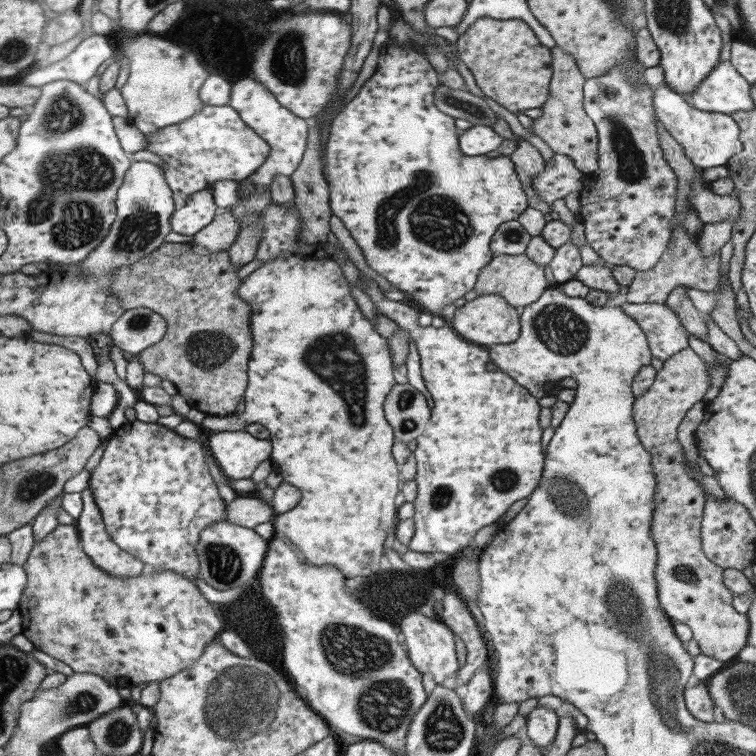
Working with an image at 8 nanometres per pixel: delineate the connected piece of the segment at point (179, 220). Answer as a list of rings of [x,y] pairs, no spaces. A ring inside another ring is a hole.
[[[211,188],[196,192],[183,208],[177,208],[172,216],[173,232],[193,236],[207,228],[220,212]]]

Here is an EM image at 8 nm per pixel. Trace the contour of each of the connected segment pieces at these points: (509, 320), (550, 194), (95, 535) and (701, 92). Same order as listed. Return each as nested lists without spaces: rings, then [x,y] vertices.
[[[500,295],[478,296],[462,307],[457,308],[453,321],[448,323],[464,339],[485,348],[498,344],[511,344],[522,334],[521,309],[511,307],[507,300]]]
[[[554,154],[551,164],[536,176],[534,189],[551,205],[559,199],[569,196],[571,192],[583,190],[581,184],[585,173],[577,168],[570,156]]]
[[[89,486],[81,492],[81,496],[84,500],[84,511],[77,520],[76,527],[80,530],[82,536],[82,547],[86,549],[86,553],[94,560],[94,563],[113,576],[139,576],[147,570],[147,567],[138,556],[133,556],[130,552],[123,550],[111,538],[101,515],[101,509],[95,500],[94,492]]]
[[[729,61],[717,63],[707,78],[685,101],[703,112],[732,112],[754,108],[750,84],[731,66]]]

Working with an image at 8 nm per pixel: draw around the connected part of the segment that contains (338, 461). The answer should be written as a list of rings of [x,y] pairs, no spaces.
[[[272,202],[263,211],[264,225],[266,226],[265,235],[259,243],[259,253],[255,260],[261,261],[261,266],[253,271],[246,278],[237,296],[243,298],[252,312],[252,329],[254,330],[254,352],[252,359],[249,362],[250,384],[246,390],[245,410],[241,415],[208,415],[200,423],[199,427],[205,436],[216,432],[243,431],[247,424],[254,422],[266,427],[269,432],[271,442],[274,446],[272,452],[272,462],[275,464],[275,471],[280,473],[283,480],[289,482],[301,489],[302,502],[290,512],[276,516],[273,520],[275,531],[284,535],[288,541],[296,546],[303,558],[313,566],[336,566],[347,579],[356,578],[359,576],[366,577],[377,571],[379,562],[383,558],[383,550],[385,550],[385,542],[389,536],[389,530],[395,528],[395,520],[397,520],[397,504],[395,498],[397,494],[402,492],[403,480],[399,475],[400,465],[394,457],[394,444],[396,443],[396,434],[394,428],[389,424],[386,417],[385,404],[387,397],[393,390],[396,383],[393,381],[393,370],[395,364],[394,356],[390,349],[390,339],[384,338],[375,330],[373,324],[363,316],[357,300],[351,294],[349,288],[350,282],[346,278],[341,266],[332,259],[329,253],[326,252],[325,244],[323,243],[301,243],[302,216],[296,209],[296,206],[286,206],[286,204],[278,204]]]

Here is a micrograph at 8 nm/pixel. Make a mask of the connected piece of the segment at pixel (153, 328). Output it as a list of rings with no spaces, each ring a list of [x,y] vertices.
[[[149,308],[127,310],[114,324],[114,344],[132,355],[162,342],[167,334],[167,320]]]

